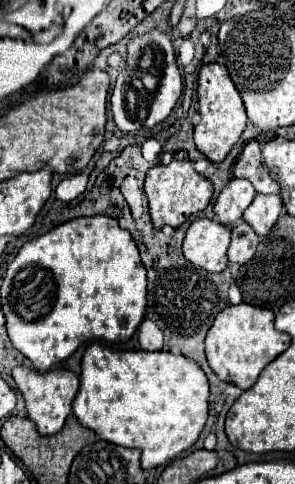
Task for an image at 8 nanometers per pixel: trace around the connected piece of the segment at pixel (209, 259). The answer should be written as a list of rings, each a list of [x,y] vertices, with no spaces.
[[[199,217],[195,219],[183,241],[185,259],[193,265],[209,271],[221,273],[227,267],[227,247],[231,241],[231,229],[219,221]]]

